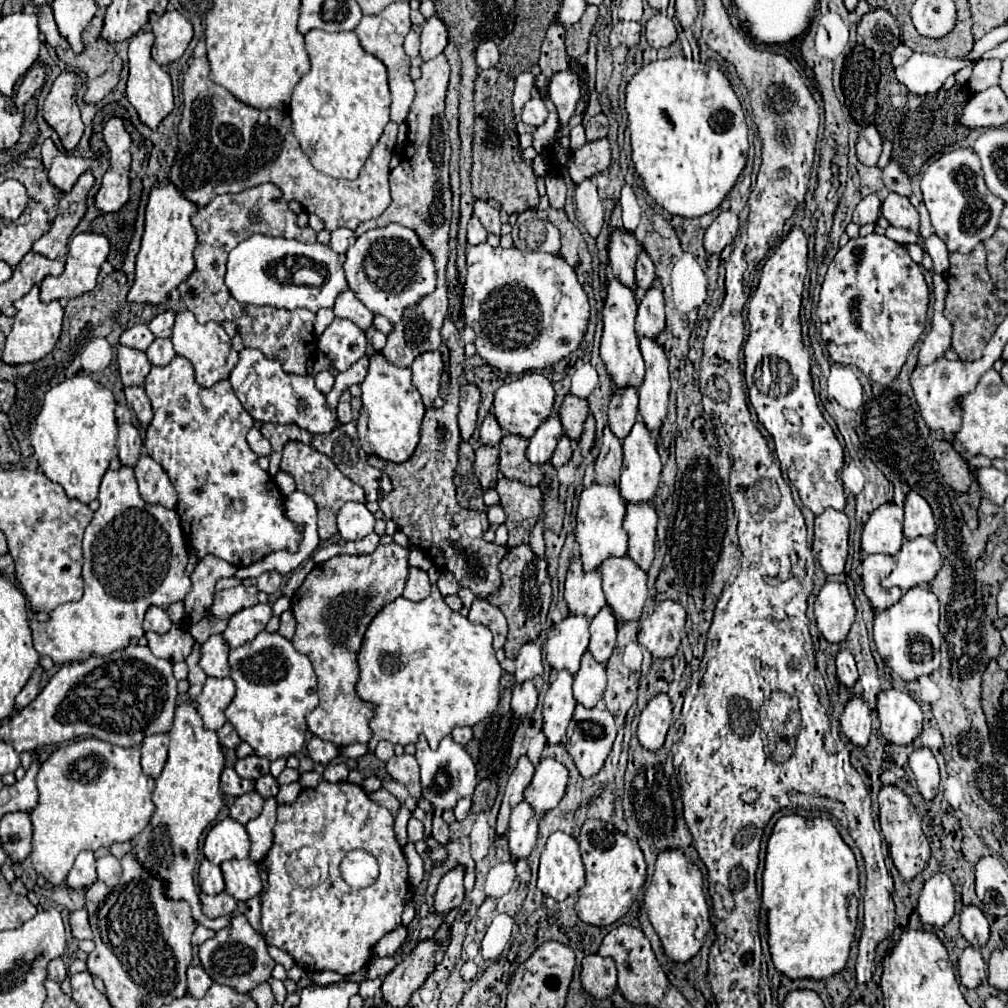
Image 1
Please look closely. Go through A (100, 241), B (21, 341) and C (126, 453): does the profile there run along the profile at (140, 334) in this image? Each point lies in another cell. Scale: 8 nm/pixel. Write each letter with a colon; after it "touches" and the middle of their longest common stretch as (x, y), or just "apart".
A: apart
B: apart
C: apart

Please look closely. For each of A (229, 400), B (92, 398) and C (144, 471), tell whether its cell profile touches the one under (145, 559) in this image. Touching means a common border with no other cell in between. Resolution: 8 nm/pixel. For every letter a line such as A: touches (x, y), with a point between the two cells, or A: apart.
A: touches (180, 526)
B: touches (100, 483)
C: touches (143, 499)

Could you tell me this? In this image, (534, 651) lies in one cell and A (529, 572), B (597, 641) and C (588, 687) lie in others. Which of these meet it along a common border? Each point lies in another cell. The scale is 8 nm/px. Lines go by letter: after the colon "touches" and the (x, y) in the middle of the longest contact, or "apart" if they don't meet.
A: touches (522, 646)
B: apart
C: apart

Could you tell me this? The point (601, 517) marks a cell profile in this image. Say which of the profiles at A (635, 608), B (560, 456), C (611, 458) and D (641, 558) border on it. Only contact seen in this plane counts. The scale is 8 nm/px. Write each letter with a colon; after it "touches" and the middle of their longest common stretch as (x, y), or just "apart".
A: touches (609, 557)
B: apart
C: touches (605, 484)
D: touches (624, 529)

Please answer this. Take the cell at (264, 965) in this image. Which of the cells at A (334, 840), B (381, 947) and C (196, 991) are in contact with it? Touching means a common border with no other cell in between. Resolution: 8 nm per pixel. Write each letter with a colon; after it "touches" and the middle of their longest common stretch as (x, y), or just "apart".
A: touches (264, 939)
B: apart
C: touches (207, 973)

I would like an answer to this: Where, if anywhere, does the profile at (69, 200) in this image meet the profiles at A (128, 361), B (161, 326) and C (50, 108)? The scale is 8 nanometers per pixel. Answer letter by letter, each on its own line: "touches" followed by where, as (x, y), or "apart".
A: apart
B: apart
C: apart

